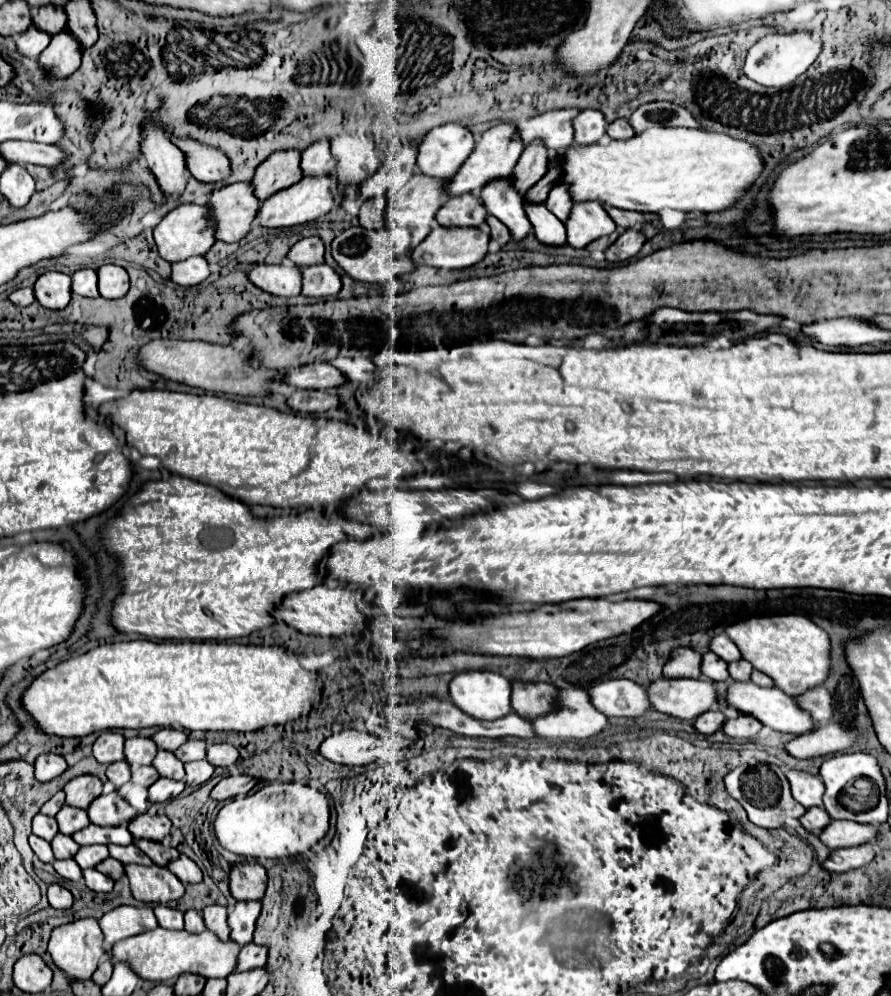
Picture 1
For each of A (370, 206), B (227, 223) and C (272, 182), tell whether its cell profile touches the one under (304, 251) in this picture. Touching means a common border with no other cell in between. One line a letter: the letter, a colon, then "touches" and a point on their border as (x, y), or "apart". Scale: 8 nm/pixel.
A: apart
B: apart
C: apart

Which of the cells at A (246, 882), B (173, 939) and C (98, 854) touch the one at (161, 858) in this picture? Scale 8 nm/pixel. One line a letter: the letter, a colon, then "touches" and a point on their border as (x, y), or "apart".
A: apart
B: apart
C: apart

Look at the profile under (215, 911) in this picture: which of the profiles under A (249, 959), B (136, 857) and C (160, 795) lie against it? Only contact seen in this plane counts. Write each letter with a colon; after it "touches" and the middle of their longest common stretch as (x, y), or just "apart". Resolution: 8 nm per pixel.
A: apart
B: apart
C: apart

